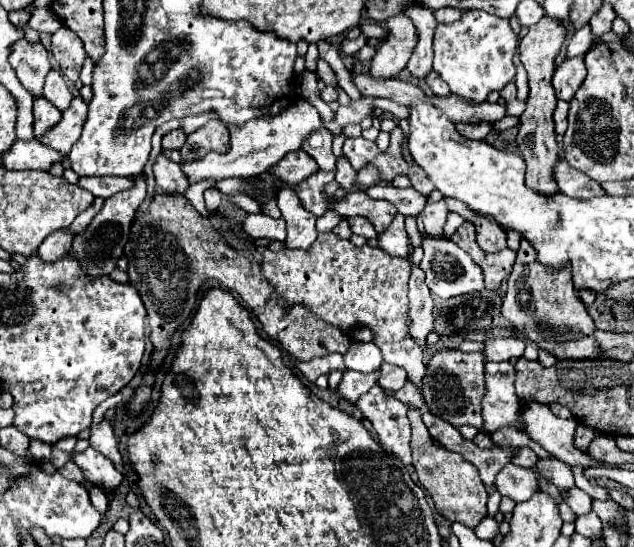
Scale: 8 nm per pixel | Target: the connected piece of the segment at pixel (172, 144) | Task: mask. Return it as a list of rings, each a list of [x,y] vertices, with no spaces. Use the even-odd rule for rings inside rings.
[[[172,130],[162,138],[162,148],[164,150],[180,150],[180,146],[184,146],[184,142],[186,142],[184,130]]]

